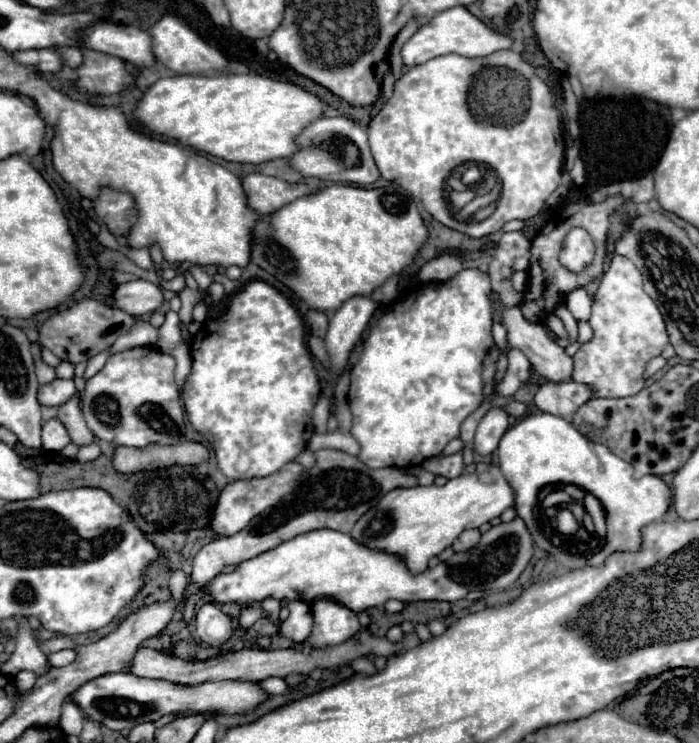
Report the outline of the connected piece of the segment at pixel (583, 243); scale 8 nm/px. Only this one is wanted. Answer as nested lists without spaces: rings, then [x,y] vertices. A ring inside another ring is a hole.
[[[571,230],[561,250],[561,264],[567,270],[581,272],[593,260],[593,240],[585,230]]]

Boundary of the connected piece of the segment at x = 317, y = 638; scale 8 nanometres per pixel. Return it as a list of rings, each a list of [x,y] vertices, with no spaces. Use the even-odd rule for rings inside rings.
[[[319,598],[311,606],[313,610],[313,632],[307,638],[311,646],[333,646],[349,640],[361,630],[361,624],[353,610]]]

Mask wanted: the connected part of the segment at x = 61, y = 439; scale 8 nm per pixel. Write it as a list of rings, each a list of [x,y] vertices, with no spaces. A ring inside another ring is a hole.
[[[51,418],[45,426],[43,426],[43,448],[51,450],[51,452],[61,452],[67,444],[69,444],[69,434],[65,430],[65,426],[57,420]]]

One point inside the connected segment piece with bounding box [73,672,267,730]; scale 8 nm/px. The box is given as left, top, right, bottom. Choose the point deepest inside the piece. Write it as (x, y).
(106, 699)

